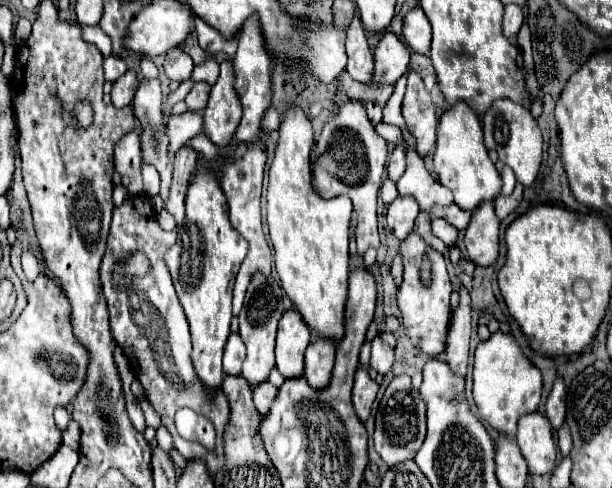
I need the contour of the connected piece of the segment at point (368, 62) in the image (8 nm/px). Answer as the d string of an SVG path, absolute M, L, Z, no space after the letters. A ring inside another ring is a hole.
M359 17L353 19L353 23L349 25L347 29L347 43L345 43L345 49L347 49L347 73L359 81L359 83L365 83L365 85L371 85L373 81L373 51L369 47L369 41L367 41L367 33L363 29L363 23Z

